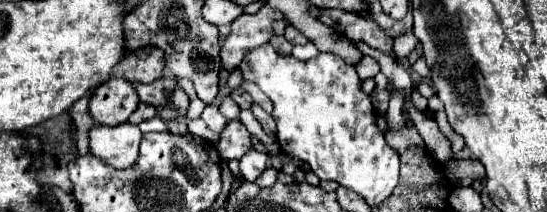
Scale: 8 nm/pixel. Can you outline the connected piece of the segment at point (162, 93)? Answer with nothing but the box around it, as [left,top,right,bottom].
[136,75,190,111]

